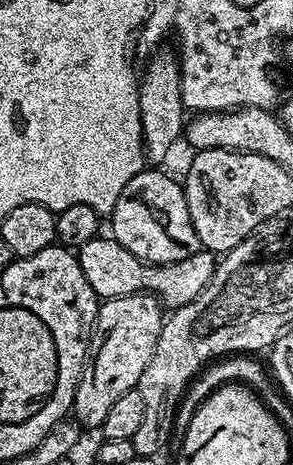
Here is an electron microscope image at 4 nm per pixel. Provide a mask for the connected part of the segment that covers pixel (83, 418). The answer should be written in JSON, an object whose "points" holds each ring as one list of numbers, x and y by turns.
{"points":[[147,293,114,297,99,304,92,332,92,352,72,402,75,422,81,428,103,428,110,405,139,384,142,369,146,369,150,357,154,357,154,345,158,345,165,318,160,300]]}

